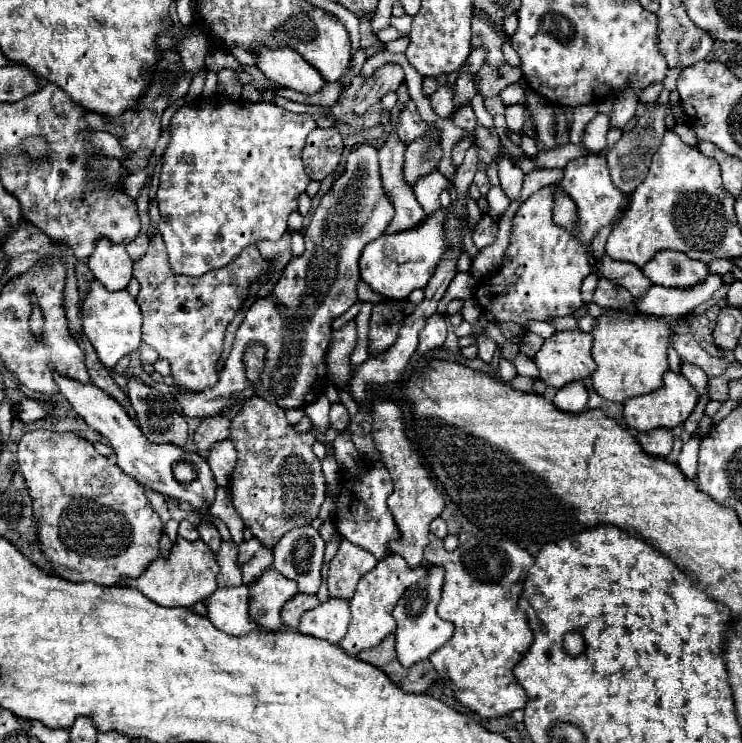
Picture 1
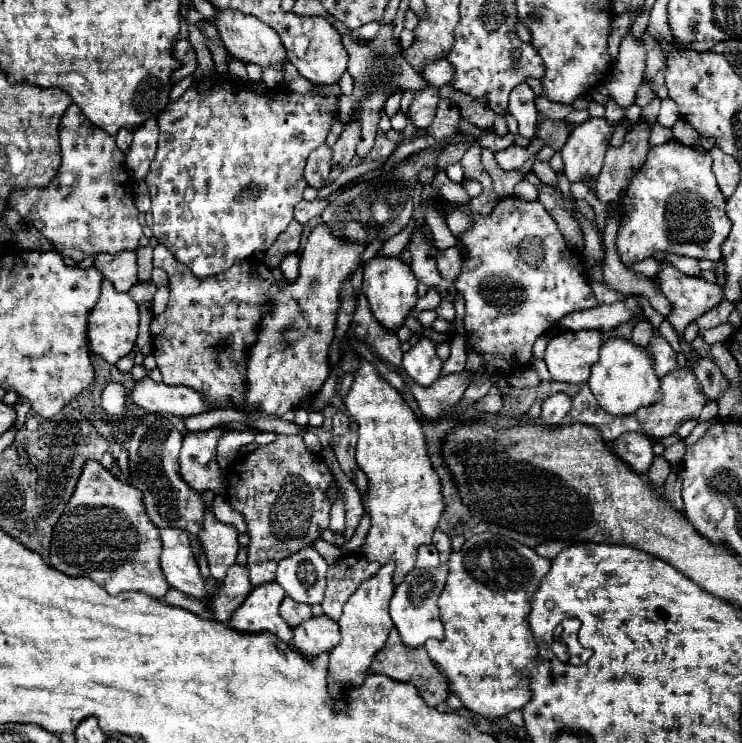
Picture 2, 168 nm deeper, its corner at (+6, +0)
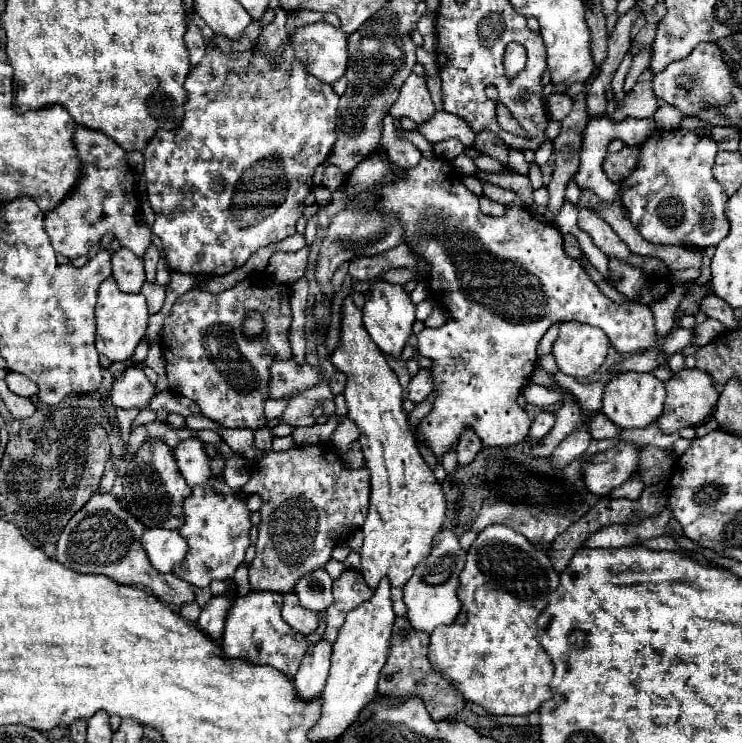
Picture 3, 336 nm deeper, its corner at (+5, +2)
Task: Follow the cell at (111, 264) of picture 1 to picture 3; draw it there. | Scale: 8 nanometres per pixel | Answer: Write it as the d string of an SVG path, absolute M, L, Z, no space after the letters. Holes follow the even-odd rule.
M123 247L117 253L113 253L111 263L113 263L113 277L119 289L123 289L125 293L139 293L141 285L145 283L143 261Z

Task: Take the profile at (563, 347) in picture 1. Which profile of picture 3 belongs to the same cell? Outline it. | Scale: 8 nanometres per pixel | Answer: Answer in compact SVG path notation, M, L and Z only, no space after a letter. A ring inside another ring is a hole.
M561 323L559 335L553 343L553 355L559 371L575 379L587 379L593 375L607 357L609 339L607 335L585 323Z

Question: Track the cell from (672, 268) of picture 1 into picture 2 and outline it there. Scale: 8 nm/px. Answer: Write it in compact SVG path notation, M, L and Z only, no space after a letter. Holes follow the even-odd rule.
M658 261L658 265L660 269L656 273L656 281L660 285L660 291L674 307L668 319L678 333L684 333L684 327L688 323L714 309L722 301L720 285L708 283L702 277L684 275L668 261Z

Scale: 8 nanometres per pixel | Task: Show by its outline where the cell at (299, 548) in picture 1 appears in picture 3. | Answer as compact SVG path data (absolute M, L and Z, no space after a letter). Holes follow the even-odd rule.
M317 569L305 575L303 579L299 579L299 583L295 585L295 595L299 597L305 609L325 611L333 601L331 583L333 579L329 577L329 573L325 569Z

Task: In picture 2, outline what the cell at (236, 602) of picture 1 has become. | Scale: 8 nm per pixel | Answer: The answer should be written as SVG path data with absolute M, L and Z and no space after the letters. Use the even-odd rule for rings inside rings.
M169 527L159 529L159 535L162 539L160 567L164 569L166 581L174 589L200 601L206 607L206 611L210 611L210 599L218 591L218 581L212 577L204 579L200 575L200 569L194 563L194 553L188 533Z

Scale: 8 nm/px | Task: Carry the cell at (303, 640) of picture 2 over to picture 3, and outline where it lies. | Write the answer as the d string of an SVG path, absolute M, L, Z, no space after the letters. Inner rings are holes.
M323 639L307 649L301 667L293 679L295 697L299 701L311 701L321 695L329 673L329 659L331 659L331 645Z

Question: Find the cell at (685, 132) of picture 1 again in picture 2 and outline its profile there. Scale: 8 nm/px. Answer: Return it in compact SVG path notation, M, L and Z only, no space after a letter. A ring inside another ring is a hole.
M654 125L652 127L652 133L650 133L650 145L662 145L662 143L668 143L668 141L672 141L674 137L672 137L672 129L666 129L666 127L662 127L662 125Z

